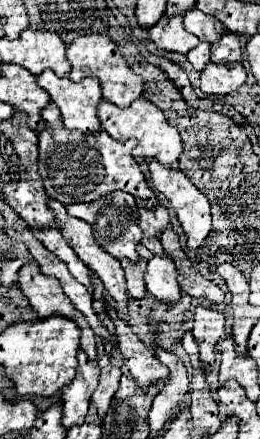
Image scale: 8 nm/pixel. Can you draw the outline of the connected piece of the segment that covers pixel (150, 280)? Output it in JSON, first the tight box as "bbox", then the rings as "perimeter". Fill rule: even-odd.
{"bbox":[137,245,181,303],"perimeter":[[[139,245],[137,251],[147,261],[147,271],[145,271],[147,291],[153,293],[159,301],[175,303],[181,297],[181,291],[179,291],[173,259],[169,255],[153,255],[143,245]]]}

